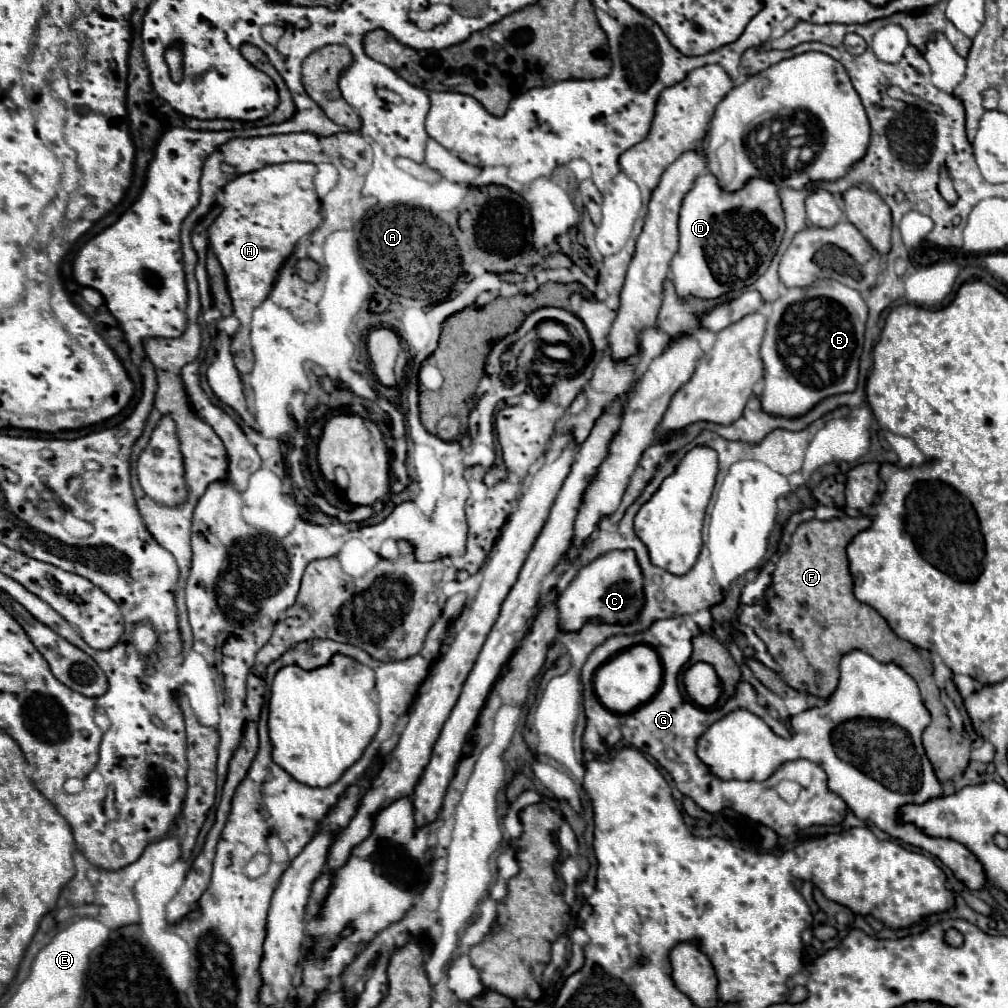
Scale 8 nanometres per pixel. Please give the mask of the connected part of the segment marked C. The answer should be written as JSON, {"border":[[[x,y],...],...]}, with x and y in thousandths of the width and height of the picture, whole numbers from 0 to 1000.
{"border":[[[627,545],[619,547],[603,547],[583,561],[575,563],[571,572],[563,578],[560,586],[556,586],[552,594],[554,602],[554,624],[560,628],[575,626],[585,614],[603,620],[625,620],[633,616],[635,606],[641,598],[639,592],[639,570],[633,561],[631,549]]]}

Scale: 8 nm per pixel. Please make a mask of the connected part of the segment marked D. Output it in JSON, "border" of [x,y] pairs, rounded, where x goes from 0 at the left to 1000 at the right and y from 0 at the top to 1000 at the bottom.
{"border":[[[706,172],[690,178],[675,207],[675,247],[667,257],[673,295],[710,297],[744,285],[764,263],[778,233],[772,188],[764,180],[742,180],[732,191],[712,188]]]}

